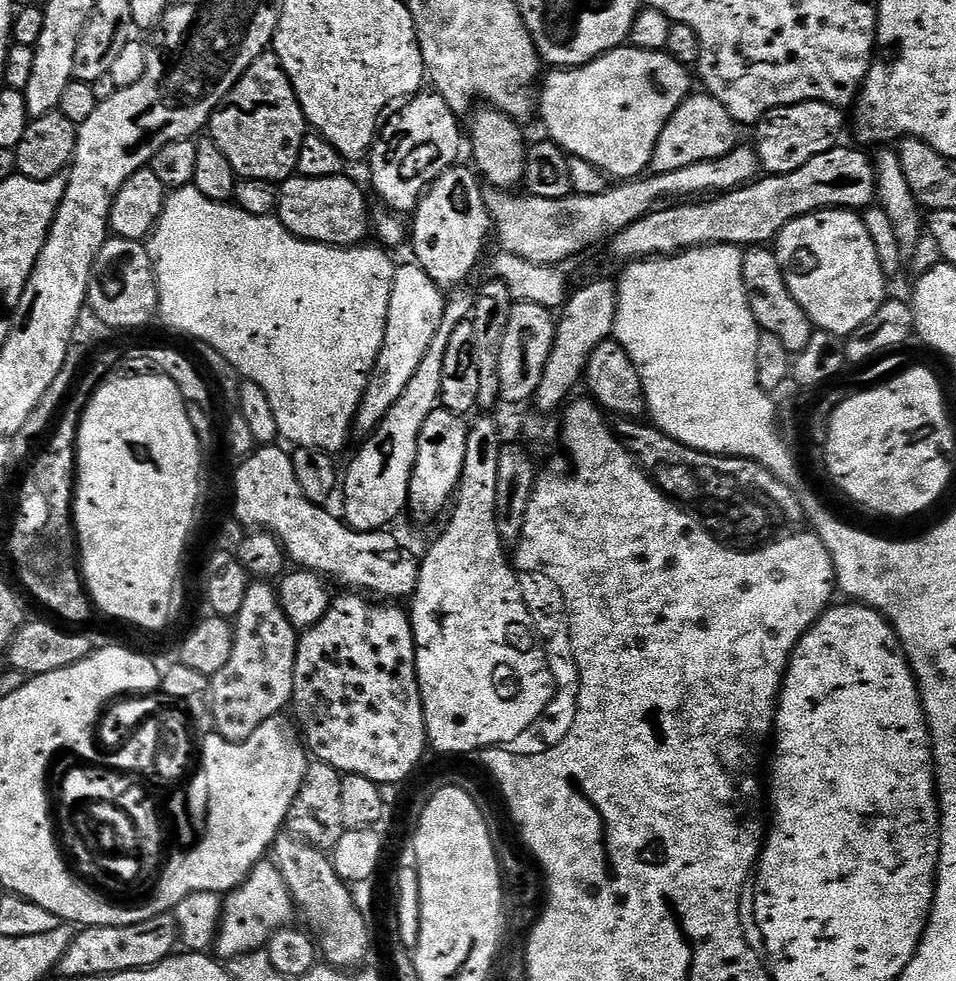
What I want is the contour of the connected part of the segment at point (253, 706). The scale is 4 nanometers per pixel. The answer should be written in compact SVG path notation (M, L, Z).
M268 582L249 583L246 598L242 598L242 610L234 618L234 646L230 650L230 662L210 678L212 684L212 720L216 723L215 735L227 740L245 740L262 726L262 722L281 715L283 708L292 703L294 690L294 662L298 630L288 619L276 597L276 588Z

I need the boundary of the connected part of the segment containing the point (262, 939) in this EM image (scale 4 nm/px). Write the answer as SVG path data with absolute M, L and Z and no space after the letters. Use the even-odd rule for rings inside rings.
M268 858L259 860L248 879L223 897L214 941L215 955L231 962L238 956L245 956L247 952L263 949L279 928L293 923L292 915L295 917L297 912L278 866Z

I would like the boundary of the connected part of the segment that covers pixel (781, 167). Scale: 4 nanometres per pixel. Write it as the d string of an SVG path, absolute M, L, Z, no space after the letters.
M821 100L771 108L754 128L754 147L761 169L770 176L790 174L790 170L806 166L810 158L818 158L818 154L826 154L826 150L837 147L841 143L840 135L844 132L844 115L841 109Z

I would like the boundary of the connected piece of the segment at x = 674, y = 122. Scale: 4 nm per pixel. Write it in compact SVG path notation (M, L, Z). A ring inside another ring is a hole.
M691 94L681 102L681 105L674 110L673 116L666 122L654 146L651 171L655 174L670 174L672 170L683 170L686 166L694 166L698 162L710 162L722 158L730 154L732 148L737 147L736 131L738 131L738 125L726 110L726 106L722 106L722 102L718 102L713 96L707 94L701 94L701 96Z

